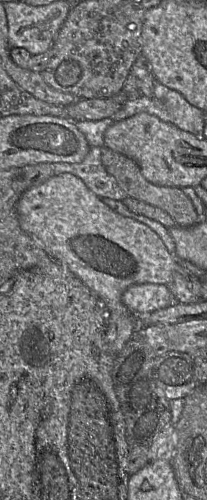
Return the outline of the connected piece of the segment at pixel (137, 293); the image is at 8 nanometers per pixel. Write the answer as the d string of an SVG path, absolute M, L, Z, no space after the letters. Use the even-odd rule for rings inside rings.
M142 283L129 286L122 301L137 316L174 304L174 298L165 284Z

